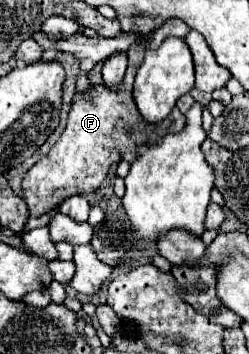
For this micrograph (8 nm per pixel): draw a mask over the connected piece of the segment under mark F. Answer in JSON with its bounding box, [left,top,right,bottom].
[23,44,187,218]

